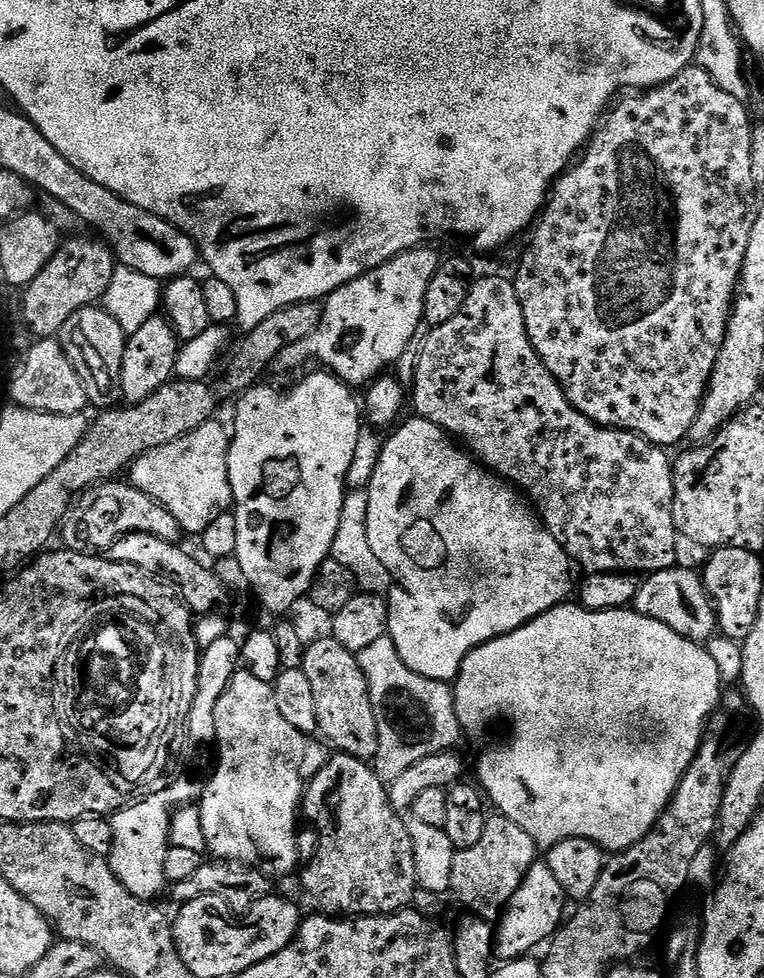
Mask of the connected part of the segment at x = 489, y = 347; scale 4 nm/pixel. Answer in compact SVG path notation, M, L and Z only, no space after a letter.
M488 276L477 279L476 283L472 285L470 290L470 298L466 298L466 303L462 305L462 310L458 310L458 314L454 314L454 318L450 318L450 322L442 322L442 326L432 329L429 336L423 337L424 345L422 346L422 354L416 363L416 379L410 388L410 404L416 407L415 415L421 420L429 420L434 422L438 427L444 429L449 436L459 438L462 441L463 447L475 459L479 460L485 468L496 473L497 476L508 481L509 484L515 486L521 493L527 494L530 497L531 503L534 505L535 511L538 513L541 520L544 522L544 527L550 530L550 534L554 534L554 538L562 546L562 550L568 555L569 560L577 569L585 568L585 573L591 574L594 572L623 572L625 574L651 574L660 572L664 568L673 567L674 560L672 555L676 552L676 540L678 541L678 533L676 530L676 523L674 522L674 482L672 481L672 470L674 467L673 461L668 460L668 456L663 447L651 444L645 436L639 436L637 432L621 432L619 428L603 428L601 424L595 424L590 418L586 418L581 412L575 408L566 398L566 394L561 390L560 383L552 377L550 370L546 370L546 366L542 362L542 358L538 358L538 354L534 350L534 346L528 337L526 330L526 318L522 314L522 302L518 302L518 294L516 293L516 285L511 279L503 280L500 276Z

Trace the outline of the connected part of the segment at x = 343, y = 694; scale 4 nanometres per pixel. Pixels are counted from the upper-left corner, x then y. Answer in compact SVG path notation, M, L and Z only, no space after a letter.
M334 639L314 642L305 650L303 670L314 690L319 735L324 735L336 747L337 753L371 761L378 750L374 706L357 653L346 650L346 646Z

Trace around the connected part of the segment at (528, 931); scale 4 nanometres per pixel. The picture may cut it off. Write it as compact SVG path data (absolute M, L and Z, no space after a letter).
M537 860L527 871L526 878L514 892L514 897L504 908L504 913L498 921L494 936L494 954L502 962L523 959L543 941L549 941L555 935L556 929L563 923L568 906L568 899L558 878L552 873L546 860Z

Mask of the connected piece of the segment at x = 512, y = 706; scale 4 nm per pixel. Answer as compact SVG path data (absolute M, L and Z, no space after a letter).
M565 602L551 608L546 614L523 624L518 630L500 636L496 640L478 646L462 662L460 673L454 681L456 716L460 731L472 740L484 740L480 744L480 780L478 784L487 799L496 803L495 811L501 816L518 822L530 838L537 842L555 842L568 836L586 838L600 845L605 853L625 852L656 825L664 807L672 800L676 787L682 782L696 752L708 717L722 700L722 681L714 658L710 658L703 643L674 634L670 626L658 622L631 607L606 608L595 612L579 602Z

